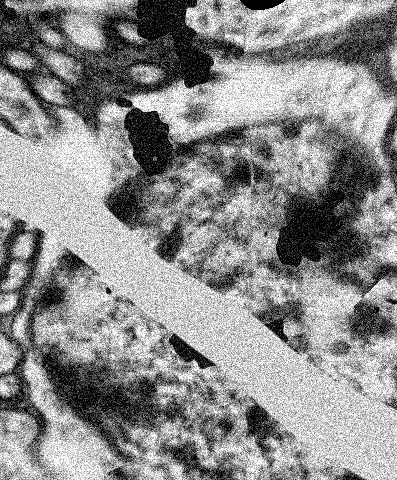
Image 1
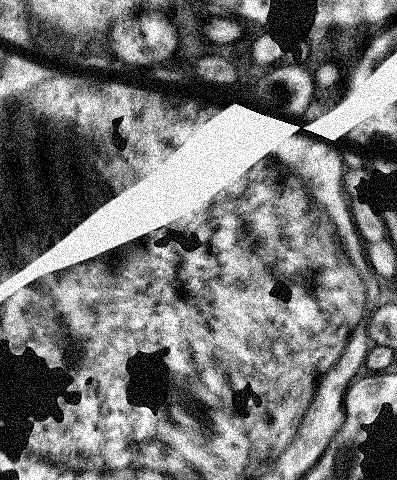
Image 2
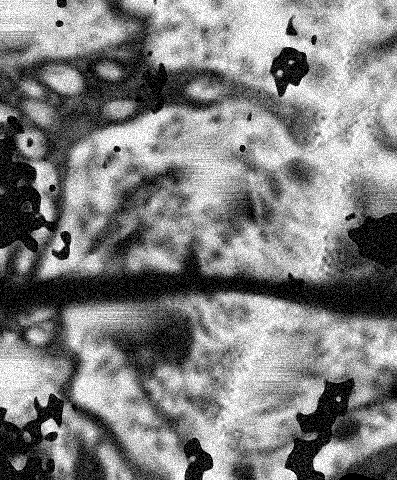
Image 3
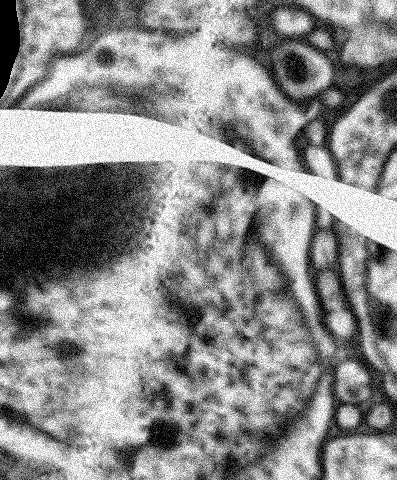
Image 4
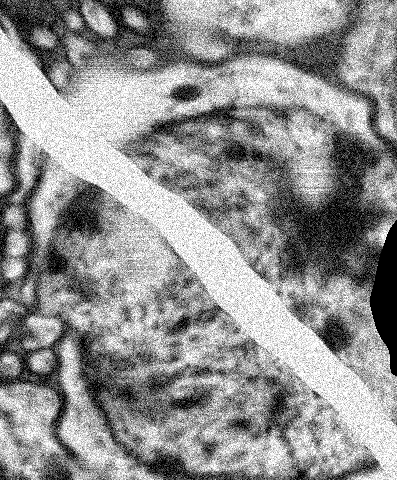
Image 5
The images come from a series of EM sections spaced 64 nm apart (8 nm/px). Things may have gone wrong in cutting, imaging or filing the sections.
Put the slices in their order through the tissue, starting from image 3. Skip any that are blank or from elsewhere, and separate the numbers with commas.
3, 1, 5, 2, 4

